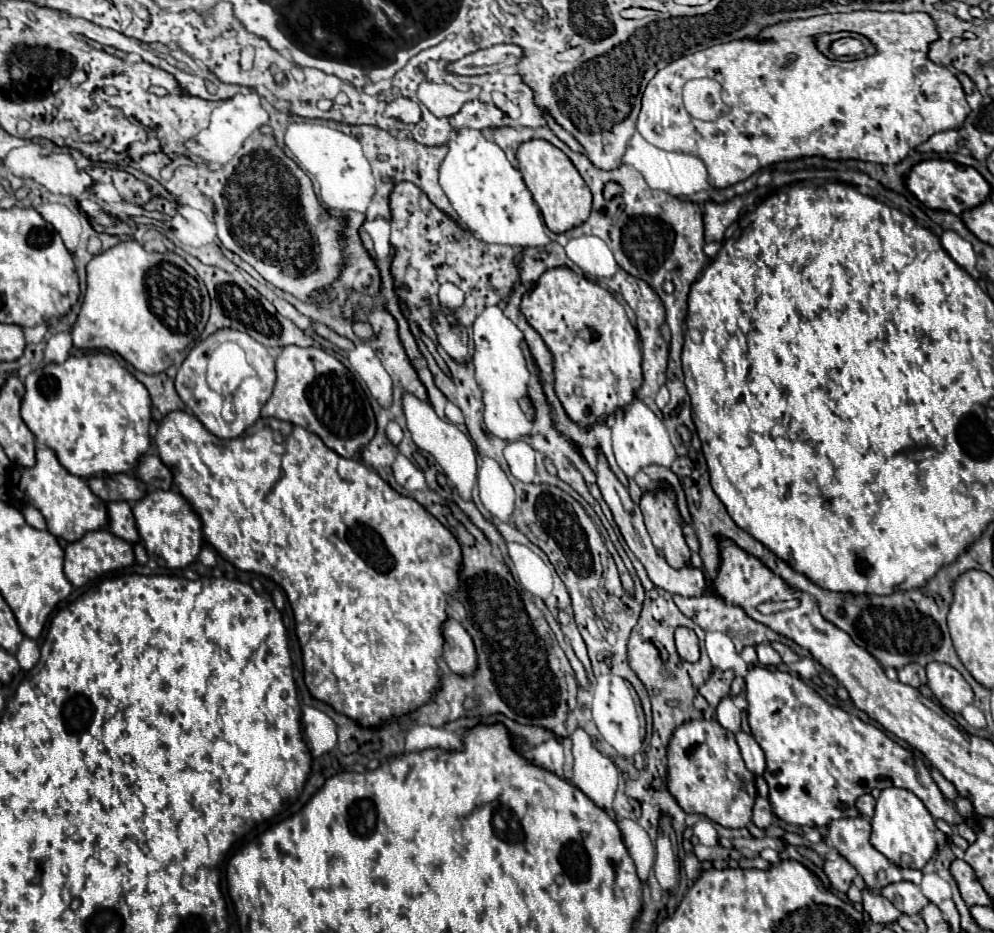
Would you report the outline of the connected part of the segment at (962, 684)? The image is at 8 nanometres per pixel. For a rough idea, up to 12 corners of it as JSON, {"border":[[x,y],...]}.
{"border":[[926,665],[928,687],[944,709],[960,713],[972,687],[952,665]]}

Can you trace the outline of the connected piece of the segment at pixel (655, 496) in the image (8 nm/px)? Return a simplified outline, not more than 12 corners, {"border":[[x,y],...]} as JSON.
{"border":[[674,493],[640,501],[654,547],[672,569],[690,565]]}

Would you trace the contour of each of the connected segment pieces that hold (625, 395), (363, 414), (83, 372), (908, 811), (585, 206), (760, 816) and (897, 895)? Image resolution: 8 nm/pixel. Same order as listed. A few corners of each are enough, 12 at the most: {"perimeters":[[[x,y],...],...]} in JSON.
{"perimeters":[[[548,269],[522,313],[556,395],[590,425],[642,385],[640,337],[608,289]],[[282,347],[262,417],[342,457],[376,433],[364,389],[320,347]],[[112,355],[24,379],[36,441],[72,475],[128,473],[150,395]],[[912,791],[876,801],[870,841],[898,867],[922,869],[938,847]],[[530,139],[516,157],[550,231],[588,219],[592,193],[564,151]],[[756,799],[752,821],[756,827],[766,829],[772,825],[770,801]],[[910,881],[878,891],[900,913],[920,913],[928,899]]]}

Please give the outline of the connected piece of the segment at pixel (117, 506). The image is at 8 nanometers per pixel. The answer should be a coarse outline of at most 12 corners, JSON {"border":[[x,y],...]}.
{"border":[[126,501],[108,503],[108,531],[138,541]]}

